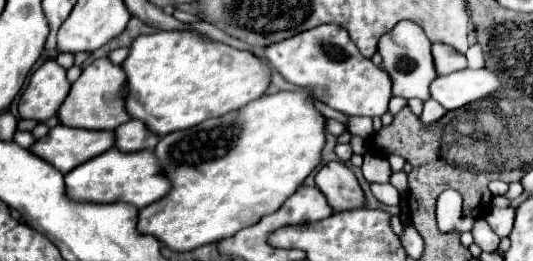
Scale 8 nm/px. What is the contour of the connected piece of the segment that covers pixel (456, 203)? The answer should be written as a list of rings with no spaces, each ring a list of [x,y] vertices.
[[[444,190],[436,202],[436,220],[440,232],[468,232],[474,218],[462,214],[462,200],[456,190]]]

